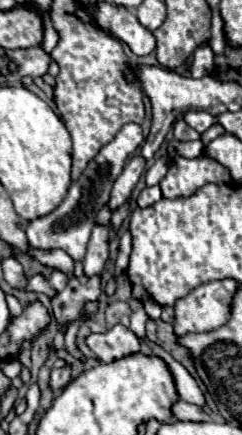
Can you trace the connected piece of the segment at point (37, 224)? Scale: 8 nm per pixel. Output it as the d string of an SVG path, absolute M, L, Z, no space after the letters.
M127 125L123 127L117 137L105 145L87 165L87 169L81 173L81 177L71 185L67 197L63 199L63 203L51 211L49 215L37 217L33 221L27 223L25 227L25 235L29 245L33 245L33 249L63 249L67 251L75 261L83 261L85 253L87 253L87 241L91 237L91 229L95 227L95 219L97 213L101 211L101 207L107 203L111 187L115 183L115 179L119 177L119 173L125 167L125 157L131 155L137 147L141 147L143 143L143 131L139 125Z

